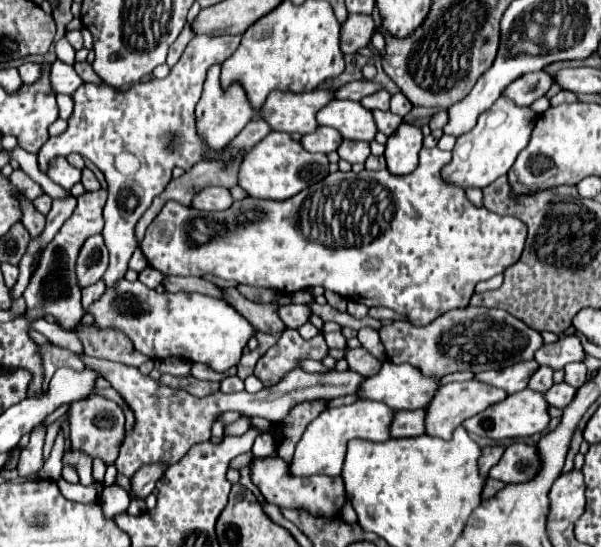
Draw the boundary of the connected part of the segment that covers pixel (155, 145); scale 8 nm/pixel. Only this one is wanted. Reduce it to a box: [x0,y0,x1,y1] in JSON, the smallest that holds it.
[38,35,242,287]

